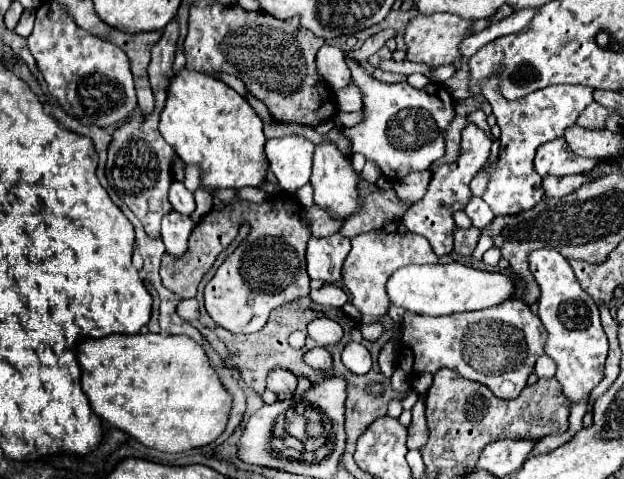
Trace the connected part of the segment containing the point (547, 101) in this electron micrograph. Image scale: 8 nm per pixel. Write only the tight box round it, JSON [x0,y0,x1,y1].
[482,80,594,216]

